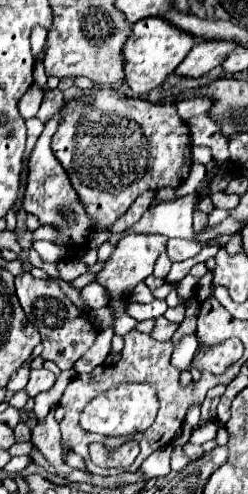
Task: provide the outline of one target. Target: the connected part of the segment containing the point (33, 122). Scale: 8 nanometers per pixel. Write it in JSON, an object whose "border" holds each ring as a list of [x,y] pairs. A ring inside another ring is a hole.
{"border":[[[30,118],[30,120],[26,120],[26,128],[28,128],[28,150],[25,150],[24,161],[30,156],[34,144],[36,144],[36,138],[42,134],[44,124],[38,118]]]}

